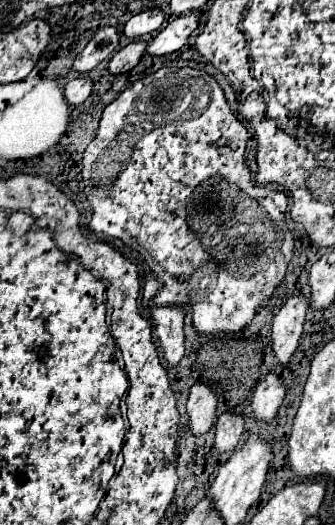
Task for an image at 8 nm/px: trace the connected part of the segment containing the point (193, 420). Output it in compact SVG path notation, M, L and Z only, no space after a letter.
M195 383L187 399L187 415L189 415L187 427L191 435L199 437L211 429L211 425L215 423L215 409L217 409L215 393L207 385Z

